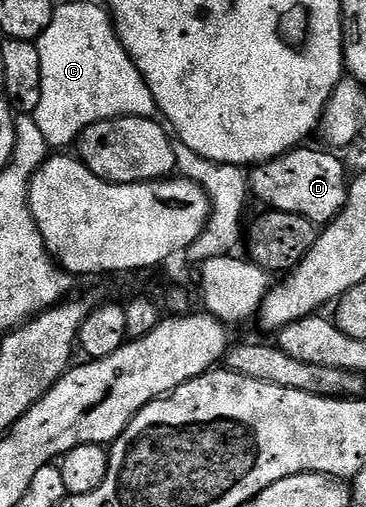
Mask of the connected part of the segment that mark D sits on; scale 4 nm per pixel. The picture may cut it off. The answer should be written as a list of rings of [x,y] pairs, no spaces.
[[[296,148],[288,154],[277,156],[268,162],[260,162],[249,174],[249,190],[264,202],[264,207],[289,212],[290,214],[300,214],[305,216],[316,228],[326,227],[328,223],[334,221],[346,206],[349,175],[343,167],[343,162],[338,153],[328,152],[326,149],[307,150],[308,148]]]

